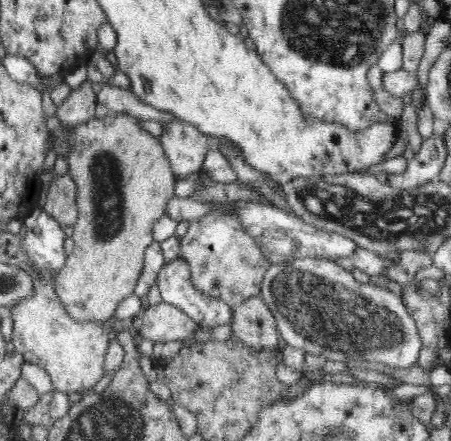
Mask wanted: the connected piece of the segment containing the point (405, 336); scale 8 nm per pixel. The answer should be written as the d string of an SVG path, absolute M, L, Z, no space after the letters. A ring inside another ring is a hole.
M294 258L272 265L263 275L260 296L274 315L283 345L320 355L326 360L393 362L414 366L422 348L416 321L394 292L369 283L359 283L326 258Z

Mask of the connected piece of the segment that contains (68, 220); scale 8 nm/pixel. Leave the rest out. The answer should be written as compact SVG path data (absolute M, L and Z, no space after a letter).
M70 173L57 177L50 183L43 209L52 218L56 218L63 228L74 226L78 209L74 181L71 180Z

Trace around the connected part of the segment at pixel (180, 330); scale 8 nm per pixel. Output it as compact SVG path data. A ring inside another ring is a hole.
M165 302L154 306L146 305L141 317L143 322L140 334L154 345L168 340L185 339L192 331L202 328L190 315Z

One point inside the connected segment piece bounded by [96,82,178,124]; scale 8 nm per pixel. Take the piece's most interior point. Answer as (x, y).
(120, 101)

